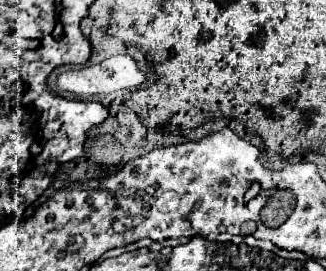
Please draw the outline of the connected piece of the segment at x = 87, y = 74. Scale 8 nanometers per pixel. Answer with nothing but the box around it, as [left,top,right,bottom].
[57,56,147,96]

